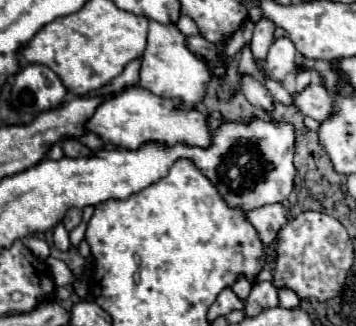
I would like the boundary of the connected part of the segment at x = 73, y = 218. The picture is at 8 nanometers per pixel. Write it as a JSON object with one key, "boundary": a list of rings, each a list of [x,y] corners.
{"boundary":[[[69,209],[69,213],[65,213],[65,217],[63,217],[63,225],[67,231],[73,231],[81,223],[81,219],[83,219],[81,209]]]}

